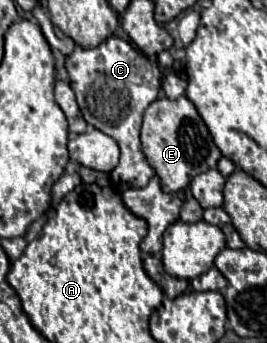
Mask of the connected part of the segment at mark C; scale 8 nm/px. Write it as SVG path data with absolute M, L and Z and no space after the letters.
M110 36L96 48L74 46L74 52L66 56L66 70L84 120L104 134L110 134L120 146L120 164L112 172L114 184L120 190L146 186L154 170L142 152L140 124L148 104L158 98L162 80L158 64L150 62L150 58L138 52L128 40Z

